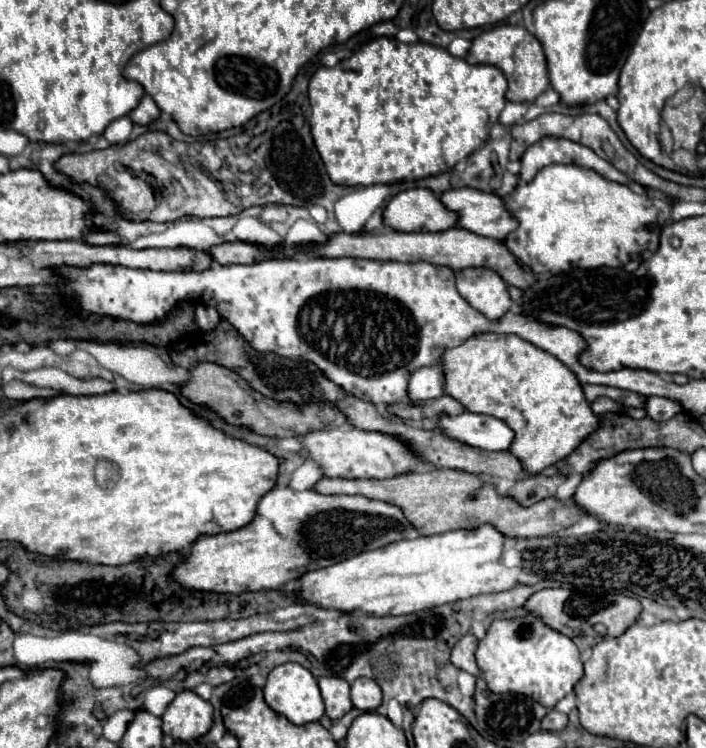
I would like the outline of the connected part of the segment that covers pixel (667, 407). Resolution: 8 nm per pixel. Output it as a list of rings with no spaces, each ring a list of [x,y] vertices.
[[[648,397],[644,409],[654,421],[668,421],[682,411],[682,405],[678,401],[670,401],[668,397]]]

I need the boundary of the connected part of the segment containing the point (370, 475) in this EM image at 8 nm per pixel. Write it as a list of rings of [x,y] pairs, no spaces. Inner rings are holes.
[[[336,427],[312,431],[304,437],[304,447],[308,449],[308,459],[322,465],[326,477],[346,477],[346,479],[388,479],[398,477],[398,473],[414,473],[422,465],[402,441],[394,441],[388,433],[362,431],[354,427]]]

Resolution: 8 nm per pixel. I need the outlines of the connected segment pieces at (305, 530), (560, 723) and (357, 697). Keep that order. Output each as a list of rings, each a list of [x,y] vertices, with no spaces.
[[[286,485],[268,491],[260,499],[250,525],[230,533],[200,537],[190,557],[174,569],[174,579],[190,589],[216,593],[280,589],[302,577],[302,573],[408,539],[410,531],[414,527],[406,521],[398,505],[386,505],[386,501],[374,501],[362,495],[322,495],[312,489],[296,491]]]
[[[550,709],[546,713],[546,717],[542,719],[542,729],[544,731],[562,731],[568,723],[568,715],[556,711],[556,709]]]
[[[360,677],[352,683],[352,703],[360,711],[374,711],[382,703],[382,689],[374,679]]]

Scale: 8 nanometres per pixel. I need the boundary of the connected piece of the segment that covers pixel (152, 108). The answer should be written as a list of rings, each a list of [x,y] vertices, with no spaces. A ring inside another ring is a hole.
[[[144,95],[142,101],[138,103],[138,107],[130,113],[130,119],[132,119],[134,123],[138,123],[138,125],[148,125],[148,123],[152,123],[158,115],[160,115],[160,109],[158,109],[158,105],[154,103],[154,99],[152,99],[150,95]]]

